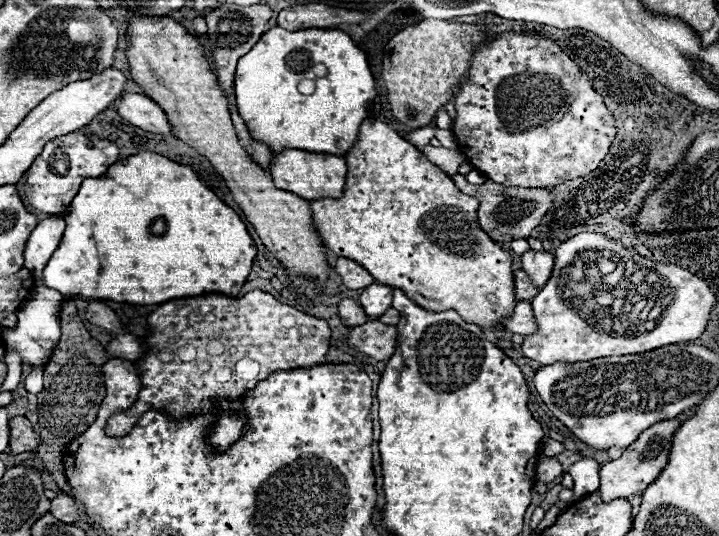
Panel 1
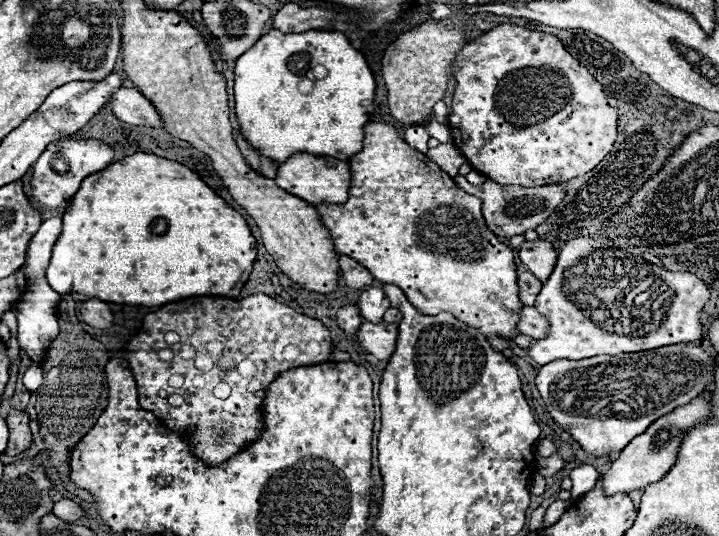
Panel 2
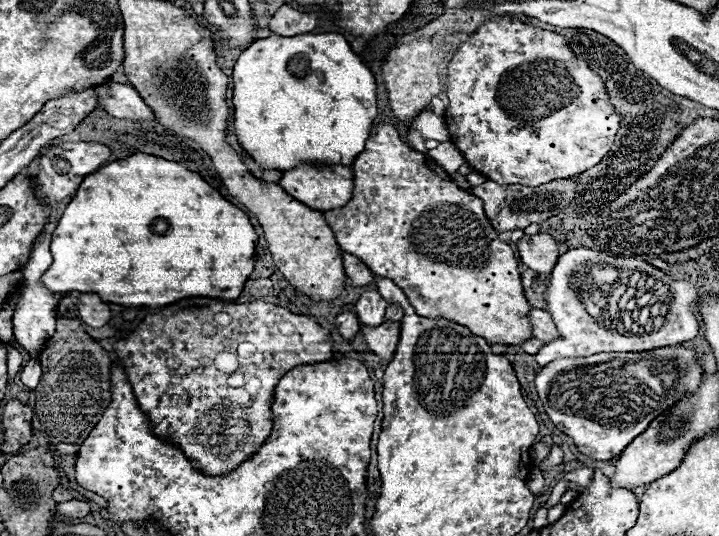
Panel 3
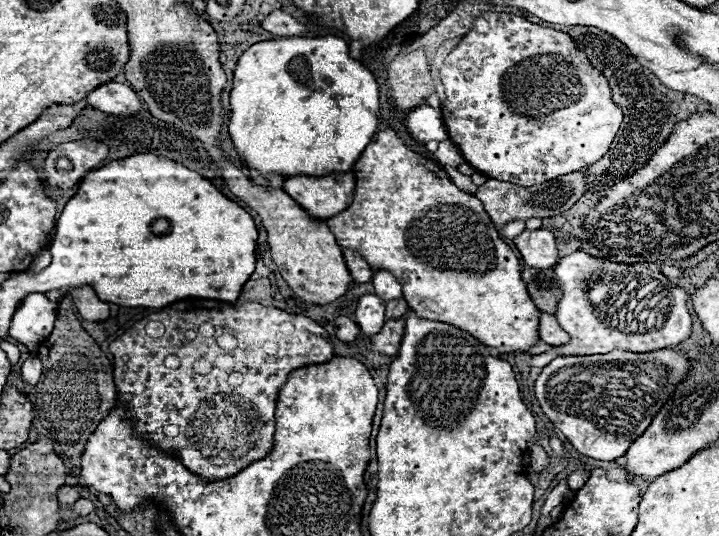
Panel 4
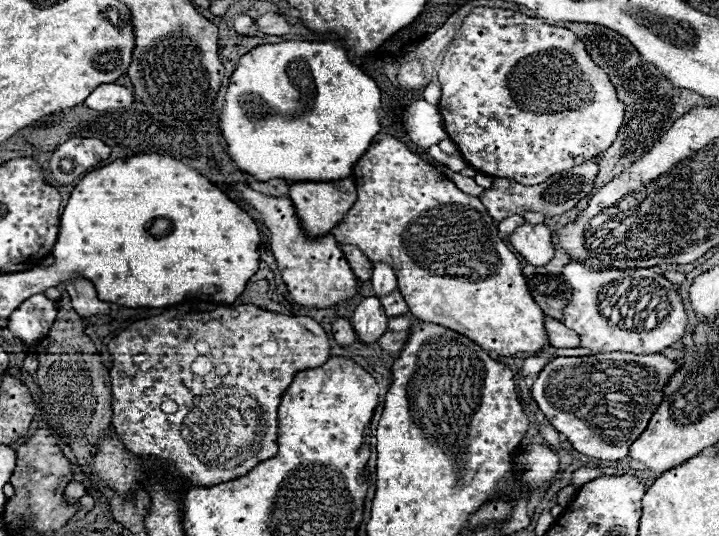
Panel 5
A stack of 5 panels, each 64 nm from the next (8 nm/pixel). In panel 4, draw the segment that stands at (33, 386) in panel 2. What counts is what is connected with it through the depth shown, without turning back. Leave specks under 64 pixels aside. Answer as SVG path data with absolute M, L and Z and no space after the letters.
M30 356L22 364L22 380L26 384L32 384L34 386L38 382L38 378L40 378L40 372L42 372L42 364L40 364L40 360L36 356Z

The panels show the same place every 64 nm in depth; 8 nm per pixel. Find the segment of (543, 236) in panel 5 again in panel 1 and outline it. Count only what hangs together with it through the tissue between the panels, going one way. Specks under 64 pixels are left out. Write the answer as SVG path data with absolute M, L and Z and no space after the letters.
M528 250L526 254L522 254L522 270L530 276L530 280L538 290L548 282L552 272L552 262L554 262L552 254L544 250L542 252Z

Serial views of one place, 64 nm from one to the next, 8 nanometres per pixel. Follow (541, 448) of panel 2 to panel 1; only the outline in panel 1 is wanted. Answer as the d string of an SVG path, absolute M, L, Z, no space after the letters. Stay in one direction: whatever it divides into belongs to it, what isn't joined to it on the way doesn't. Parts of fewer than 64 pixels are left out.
M546 440L540 450L540 454L544 454L544 456L558 456L562 452L564 452L564 444L558 440Z

